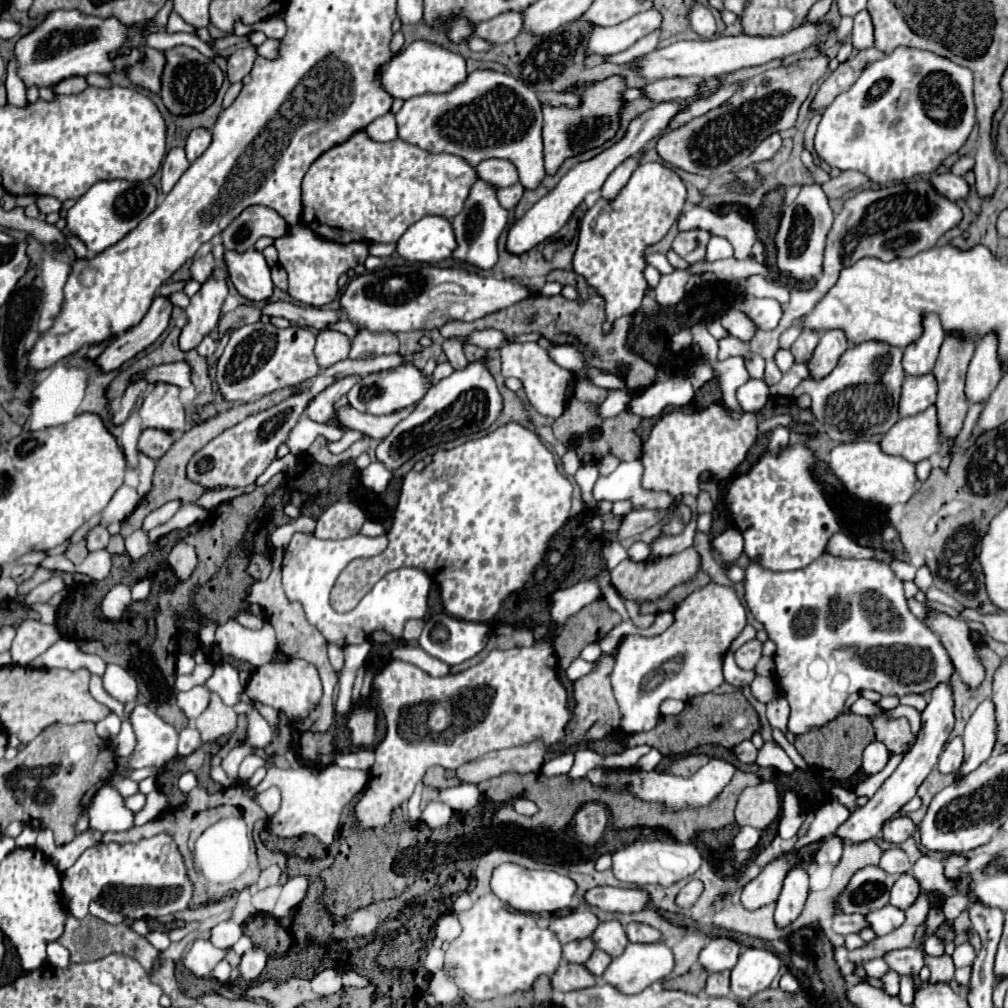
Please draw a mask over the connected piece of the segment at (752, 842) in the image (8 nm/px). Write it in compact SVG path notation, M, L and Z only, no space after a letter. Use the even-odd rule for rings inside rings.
M742 827L738 835L734 837L734 849L736 851L748 851L754 849L760 841L760 831L754 827Z

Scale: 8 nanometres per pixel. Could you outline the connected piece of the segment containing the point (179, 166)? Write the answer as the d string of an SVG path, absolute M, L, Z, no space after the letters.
M174 147L168 151L164 163L162 163L162 191L170 193L172 187L176 185L176 181L182 177L182 173L186 171L186 167L190 167L184 149Z

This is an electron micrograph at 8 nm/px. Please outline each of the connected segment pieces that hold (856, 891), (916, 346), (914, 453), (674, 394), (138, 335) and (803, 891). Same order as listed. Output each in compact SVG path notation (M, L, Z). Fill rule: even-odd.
M864 867L852 875L850 883L834 903L842 913L866 913L884 907L888 903L892 883L892 875L880 867Z
M924 315L922 337L904 349L904 357L902 357L904 373L912 377L930 373L934 369L942 341L944 341L944 331L940 319L936 315Z
M934 405L910 419L898 419L880 441L880 449L886 455L900 455L910 463L928 459L938 451L938 447L940 433Z
M670 377L668 381L656 383L632 397L630 409L640 417L656 417L668 405L682 407L694 398L695 390L686 377Z
M156 297L144 319L126 333L122 333L118 339L114 339L108 345L108 349L96 359L100 369L114 371L122 367L126 361L130 361L136 353L144 351L168 327L170 313L172 313L172 303L166 297Z
M792 867L782 883L782 891L776 901L776 925L790 925L802 911L804 901L808 897L808 873L804 867Z

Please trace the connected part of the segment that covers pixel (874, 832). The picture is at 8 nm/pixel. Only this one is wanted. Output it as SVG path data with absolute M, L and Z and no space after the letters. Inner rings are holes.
M942 683L942 687L936 687L930 693L928 707L922 713L922 729L918 733L914 747L904 755L898 769L886 779L886 783L878 789L878 793L864 807L858 807L844 825L838 827L838 835L842 835L842 839L846 839L850 843L864 843L864 841L870 841L874 837L880 837L882 823L886 823L890 817L894 817L894 811L898 811L906 801L910 801L910 795L914 795L918 785L926 779L928 769L936 767L936 759L948 741L950 727L954 723L952 719L954 719L952 687L946 687L946 683Z

